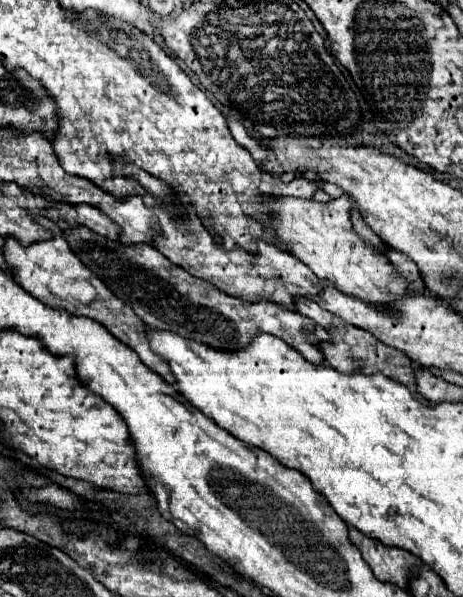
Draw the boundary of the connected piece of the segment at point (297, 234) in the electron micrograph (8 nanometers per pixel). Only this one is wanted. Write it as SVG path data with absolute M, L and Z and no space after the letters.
M341 196L329 204L303 198L269 198L265 202L273 210L273 226L283 244L305 262L317 278L329 280L339 292L365 300L377 308L391 308L393 300L407 294L407 282L385 254L359 238L351 224L351 200Z

